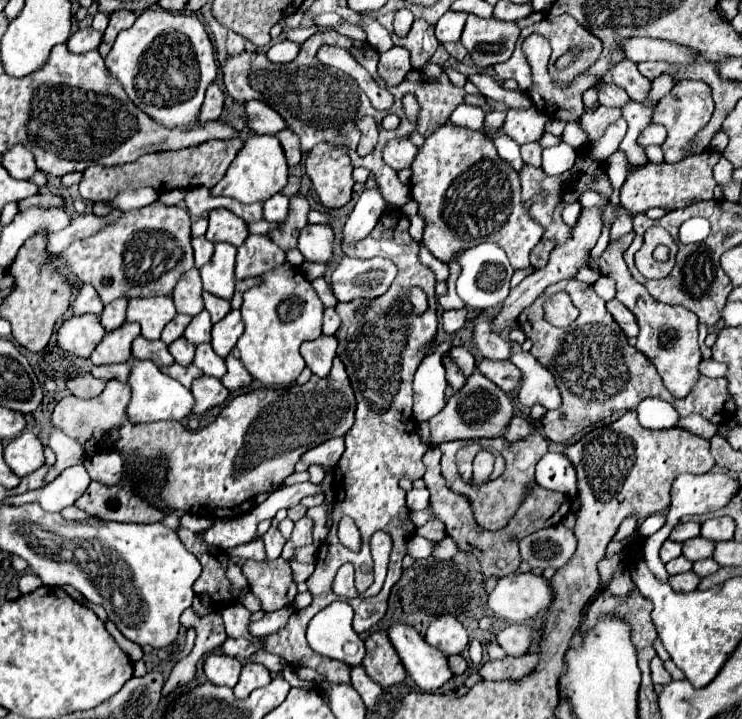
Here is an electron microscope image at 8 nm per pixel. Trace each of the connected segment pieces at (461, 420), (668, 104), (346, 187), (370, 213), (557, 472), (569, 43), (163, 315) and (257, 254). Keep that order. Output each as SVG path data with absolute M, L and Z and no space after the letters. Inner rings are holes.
M463 386L447 400L445 408L429 420L431 446L439 446L441 442L449 442L449 440L477 440L477 438L503 436L511 416L513 416L513 404L501 388Z
M683 80L677 86L673 86L673 90L657 102L657 106L653 110L653 122L663 124L667 128L667 140L665 140L665 144L661 144L665 162L677 162L677 160L685 158L687 144L699 130L703 130L707 126L707 122L711 120L713 108L715 106L713 106L713 98L711 98L711 88L701 80Z
M317 144L307 152L305 172L313 182L313 188L325 208L343 208L351 200L351 160L343 146Z
M365 188L351 212L351 216L347 218L347 224L343 228L343 240L347 244L353 244L361 238L365 238L373 226L377 224L377 220L381 218L381 214L385 212L385 200L381 196L379 188Z
M545 452L543 458L537 462L535 480L539 486L563 492L567 496L577 494L577 478L575 468L567 460L567 456L559 452Z
M529 14L527 18L519 20L517 26L521 28L521 36L541 34L549 40L553 48L553 56L550 58L549 72L554 69L554 64L565 52L570 49L581 48L581 32L585 34L588 29L569 18L569 16L551 16L551 14Z
M171 296L131 298L127 306L127 320L141 324L141 334L147 340L157 340L169 320L175 318L175 306Z
M249 236L237 248L235 280L261 276L263 272L285 262L285 252L271 242L269 236Z

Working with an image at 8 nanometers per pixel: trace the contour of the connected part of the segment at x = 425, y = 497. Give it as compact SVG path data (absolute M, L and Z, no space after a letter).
M409 490L407 492L407 508L409 510L425 510L429 504L429 490Z

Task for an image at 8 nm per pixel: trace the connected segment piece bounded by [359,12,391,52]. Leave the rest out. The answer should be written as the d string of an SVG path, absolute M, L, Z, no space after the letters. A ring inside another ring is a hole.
M367 12L361 14L359 22L361 22L363 30L367 32L367 40L371 42L373 48L377 48L379 52L391 48L391 36L389 36L389 32L371 14L367 14Z

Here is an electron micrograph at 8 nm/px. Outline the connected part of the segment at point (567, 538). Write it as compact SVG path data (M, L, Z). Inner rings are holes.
M563 524L541 528L523 540L519 540L521 558L529 562L531 568L561 568L575 552L577 538L573 530Z

